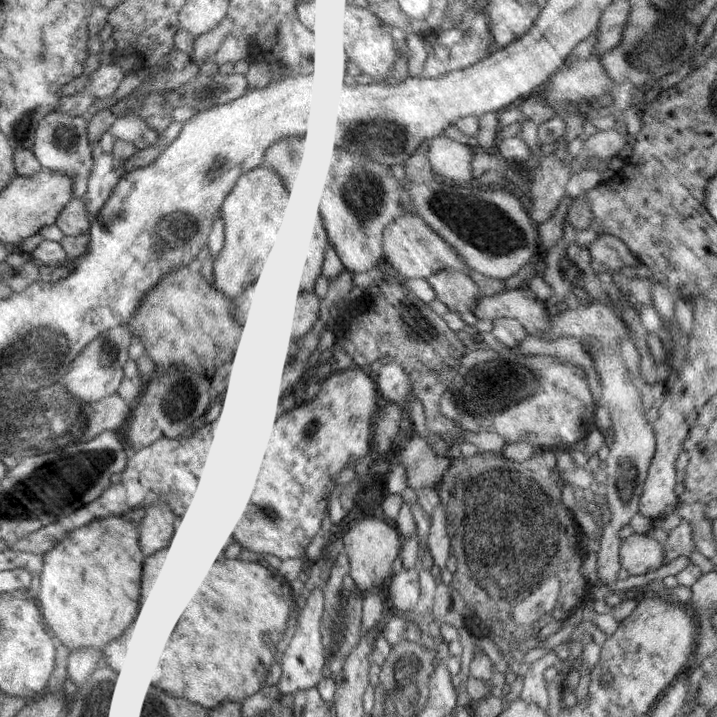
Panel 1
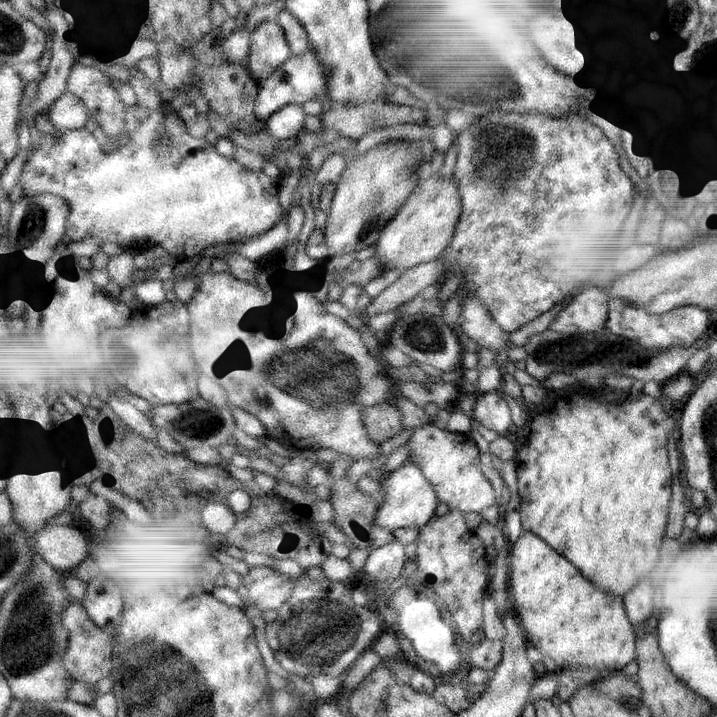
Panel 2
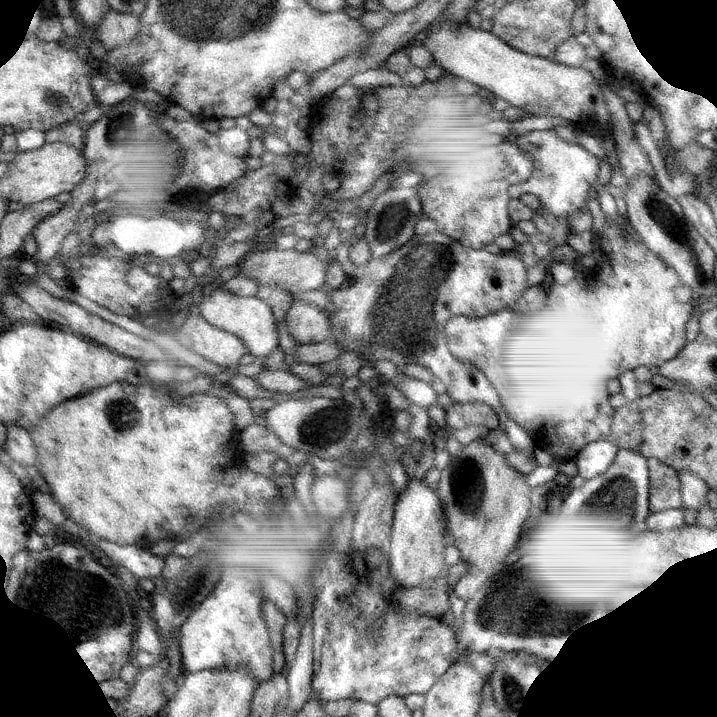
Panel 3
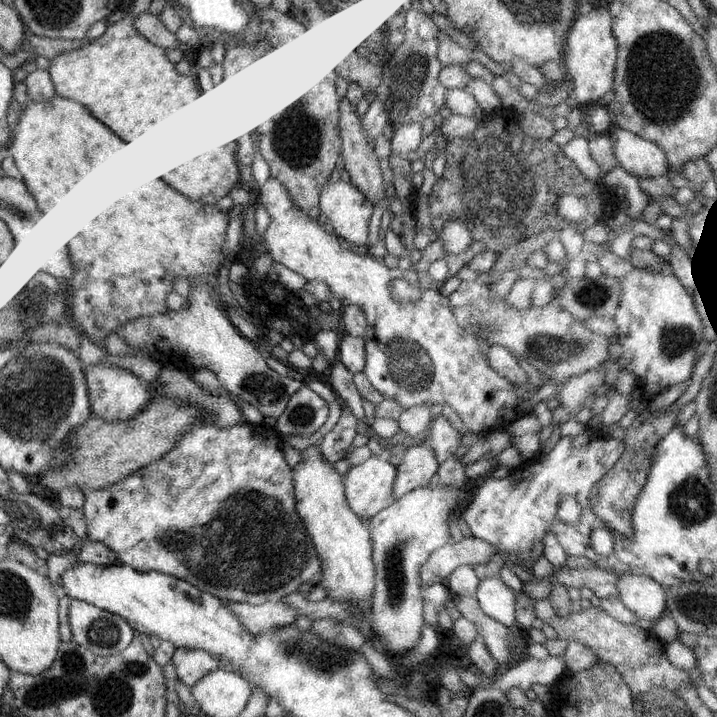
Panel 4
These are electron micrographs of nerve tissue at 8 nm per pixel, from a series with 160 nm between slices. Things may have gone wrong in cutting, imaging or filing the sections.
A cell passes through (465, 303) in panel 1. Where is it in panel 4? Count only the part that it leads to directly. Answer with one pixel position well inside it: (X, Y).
(418, 466)

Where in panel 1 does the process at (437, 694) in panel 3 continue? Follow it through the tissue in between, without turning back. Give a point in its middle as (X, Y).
(206, 6)

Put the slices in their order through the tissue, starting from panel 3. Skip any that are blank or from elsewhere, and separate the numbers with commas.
3, 2, 4, 1

